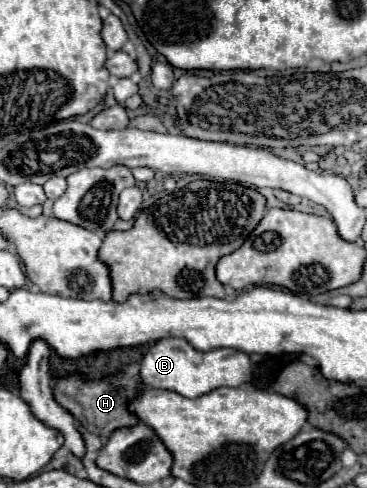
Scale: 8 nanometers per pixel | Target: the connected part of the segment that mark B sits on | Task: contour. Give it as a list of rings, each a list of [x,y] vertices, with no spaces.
[[[166,338],[150,346],[140,362],[140,374],[144,386],[174,390],[186,398],[198,398],[220,386],[242,386],[252,380],[252,362],[242,352],[230,352],[230,348],[220,348],[218,352],[196,352],[186,344],[186,340]]]

